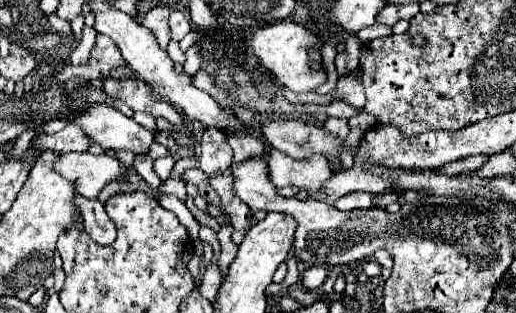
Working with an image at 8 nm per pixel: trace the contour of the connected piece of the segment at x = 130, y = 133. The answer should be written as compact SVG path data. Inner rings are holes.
M107 104L87 108L71 122L79 124L85 134L105 150L129 150L133 154L147 154L147 148L157 140L157 130L141 128L133 118L127 118Z

